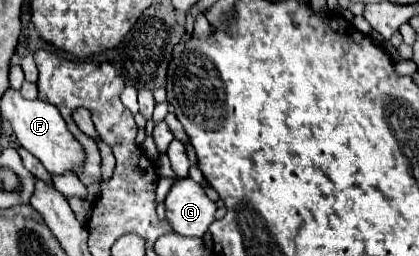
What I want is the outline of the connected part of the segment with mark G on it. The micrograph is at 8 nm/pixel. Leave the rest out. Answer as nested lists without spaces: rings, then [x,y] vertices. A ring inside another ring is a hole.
[[[190,177],[178,179],[172,185],[164,207],[166,221],[172,225],[174,233],[184,237],[202,237],[216,215],[216,203],[210,201],[204,189]]]

